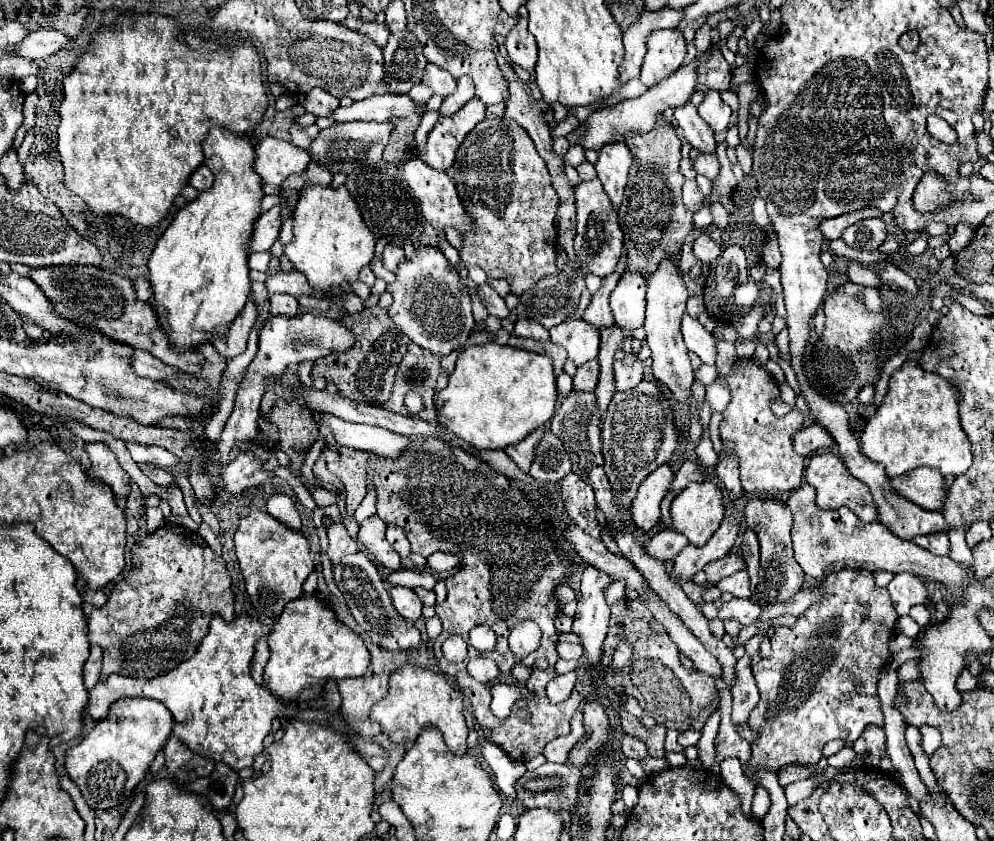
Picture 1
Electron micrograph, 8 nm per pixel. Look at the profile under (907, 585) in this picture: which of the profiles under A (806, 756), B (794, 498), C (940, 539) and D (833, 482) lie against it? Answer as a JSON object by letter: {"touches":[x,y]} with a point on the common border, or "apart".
{"A":{"touches":[892,602]},"B":{"touches":[913,574]},"C":"apart","D":"apart"}

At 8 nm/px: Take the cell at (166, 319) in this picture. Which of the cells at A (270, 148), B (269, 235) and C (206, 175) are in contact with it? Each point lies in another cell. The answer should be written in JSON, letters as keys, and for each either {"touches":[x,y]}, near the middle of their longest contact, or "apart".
{"A":{"touches":[253,165]},"B":{"touches":[250,234]},"C":{"touches":[214,178]}}

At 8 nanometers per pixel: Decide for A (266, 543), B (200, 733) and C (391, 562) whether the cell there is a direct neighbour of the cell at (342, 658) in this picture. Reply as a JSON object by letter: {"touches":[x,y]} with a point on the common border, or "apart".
{"A":{"touches":[285,605]},"B":{"touches":[272,694]},"C":"apart"}

